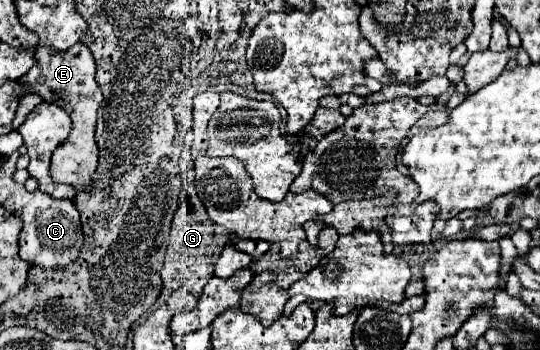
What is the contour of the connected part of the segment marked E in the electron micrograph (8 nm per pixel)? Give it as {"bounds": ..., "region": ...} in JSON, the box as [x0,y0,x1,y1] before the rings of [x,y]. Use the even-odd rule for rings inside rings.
{"bounds":[19,43,103,189],"region":[[[77,43],[67,51],[53,51],[39,47],[35,53],[35,65],[19,79],[19,85],[27,85],[29,93],[37,93],[43,101],[61,101],[59,105],[71,117],[71,133],[63,145],[59,145],[51,157],[51,179],[55,183],[67,183],[75,189],[87,189],[97,169],[97,143],[95,143],[95,121],[97,109],[103,101],[103,93],[95,81],[95,61],[87,45]]]}

